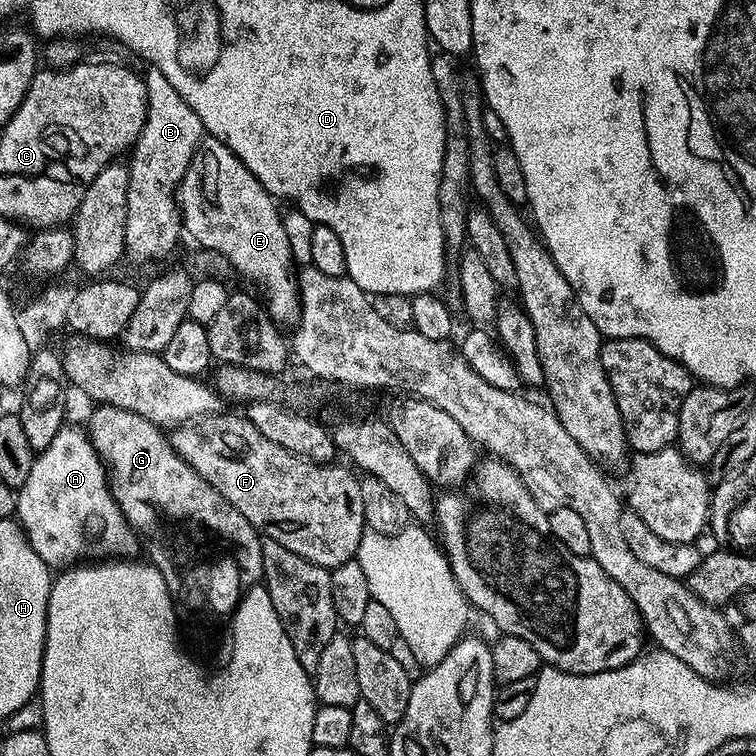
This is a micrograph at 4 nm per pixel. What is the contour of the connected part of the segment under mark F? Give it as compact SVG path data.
M236 414L236 416L224 415L205 416L203 420L194 420L191 424L175 425L170 432L173 450L207 484L214 486L214 490L218 490L218 494L222 494L222 498L226 498L226 502L230 502L230 506L234 506L234 510L238 510L238 514L242 514L242 518L246 518L246 522L253 524L261 537L278 542L278 546L286 546L286 550L294 550L294 554L306 558L306 562L314 562L318 566L329 570L336 568L339 564L346 563L347 560L353 559L360 545L360 540L364 537L366 531L359 479L355 475L352 477L344 468L336 468L337 465L335 463L315 464L313 460L303 460L301 456L295 456L290 450L282 450L282 446L274 446L274 442L270 442L270 438L265 438L263 434L258 434L258 430L254 430L254 426L250 426L250 422L242 414Z

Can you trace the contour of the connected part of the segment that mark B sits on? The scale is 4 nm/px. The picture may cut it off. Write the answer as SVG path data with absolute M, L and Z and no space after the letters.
M155 90L148 93L148 109L145 114L144 131L130 149L132 164L127 171L128 201L125 206L125 257L144 264L156 260L170 251L176 239L182 236L180 209L171 196L172 180L183 178L184 171L194 150L205 135L198 114L177 92L169 91L168 100Z

